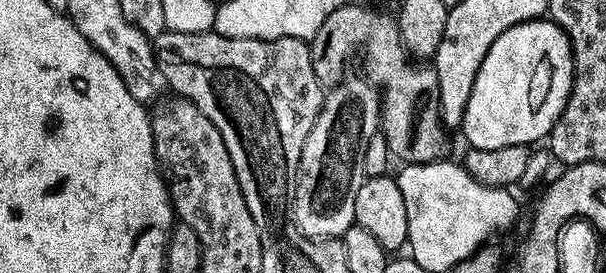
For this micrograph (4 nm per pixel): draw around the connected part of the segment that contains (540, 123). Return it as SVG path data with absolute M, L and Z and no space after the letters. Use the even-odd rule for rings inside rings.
M549 19L525 21L500 35L496 43L484 55L484 63L480 63L480 71L476 75L476 83L472 83L472 95L468 95L468 107L464 111L464 119L460 133L466 136L469 148L495 150L500 147L511 147L517 144L533 146L533 141L549 138L556 119L564 111L568 103L568 95L572 91L574 78L574 56L566 32L557 23Z

